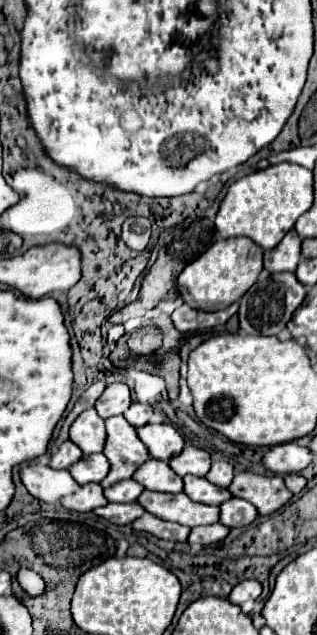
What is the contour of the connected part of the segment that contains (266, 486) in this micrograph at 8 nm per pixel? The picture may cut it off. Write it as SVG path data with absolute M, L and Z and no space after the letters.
M250 471L236 473L228 491L234 497L252 503L258 509L258 515L278 511L292 497L280 475L254 475Z

